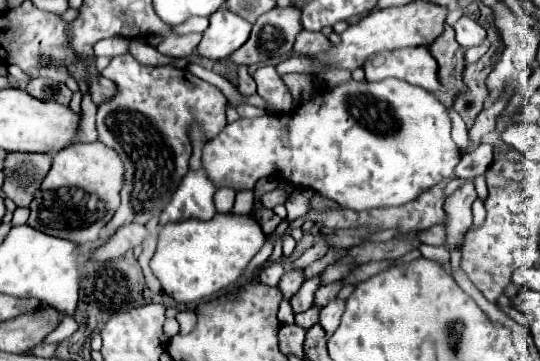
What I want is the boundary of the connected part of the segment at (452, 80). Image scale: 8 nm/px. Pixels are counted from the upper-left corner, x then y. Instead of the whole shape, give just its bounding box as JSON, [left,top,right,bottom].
[428,24,464,94]

